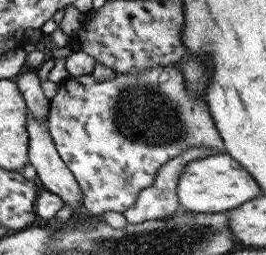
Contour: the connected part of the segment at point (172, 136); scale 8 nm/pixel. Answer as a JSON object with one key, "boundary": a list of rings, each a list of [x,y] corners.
{"boundary":[[[151,66],[143,74],[116,74],[113,80],[95,82],[91,73],[69,76],[57,85],[50,101],[46,127],[54,147],[77,182],[82,194],[82,206],[88,214],[122,213],[134,202],[139,190],[149,188],[159,167],[192,146],[208,148],[211,155],[224,152],[220,134],[208,112],[206,102],[188,93],[181,71],[176,66]]]}

